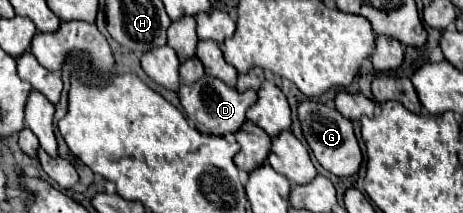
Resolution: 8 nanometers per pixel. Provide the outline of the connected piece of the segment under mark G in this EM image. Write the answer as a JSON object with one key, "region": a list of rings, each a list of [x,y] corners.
{"region":[[[304,101],[298,107],[298,117],[302,123],[302,133],[304,133],[310,149],[314,151],[318,163],[326,171],[330,171],[338,177],[352,177],[360,169],[362,151],[358,147],[352,123],[346,121],[346,117],[342,117],[336,109],[322,105],[322,103],[316,103],[316,101]]]}

